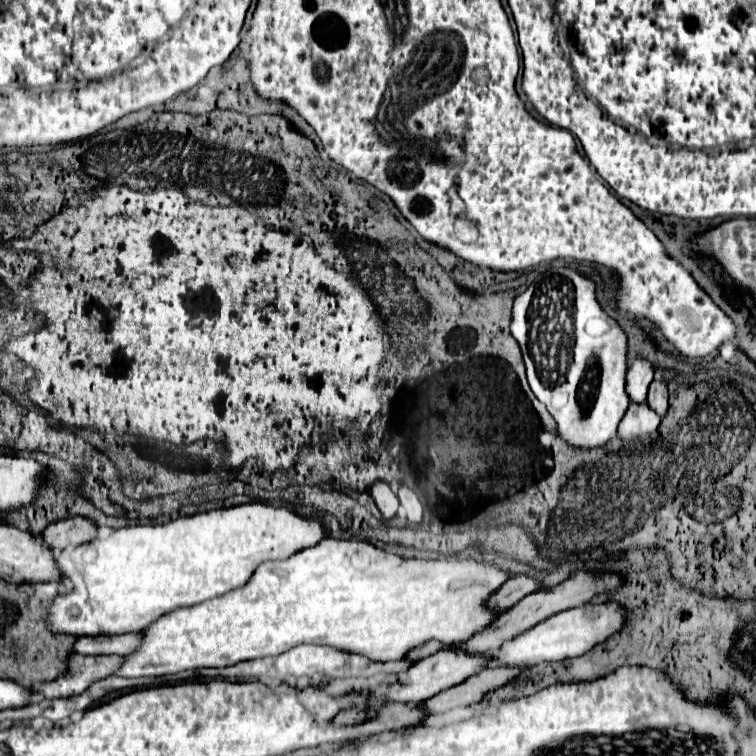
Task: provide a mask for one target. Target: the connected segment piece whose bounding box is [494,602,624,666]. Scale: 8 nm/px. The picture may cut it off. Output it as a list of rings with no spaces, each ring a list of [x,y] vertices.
[[[616,602],[584,604],[554,614],[544,622],[536,624],[534,628],[522,632],[520,636],[512,638],[512,642],[504,642],[504,646],[500,646],[498,652],[494,654],[494,660],[502,666],[534,666],[542,662],[582,656],[596,644],[604,642],[610,634],[620,630],[622,624],[624,624],[624,610]]]

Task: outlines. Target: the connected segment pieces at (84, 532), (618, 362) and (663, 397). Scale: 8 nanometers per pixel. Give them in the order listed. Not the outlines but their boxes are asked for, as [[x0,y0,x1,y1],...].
[[42,516,98,552],[510,266,630,448],[646,380,668,418]]

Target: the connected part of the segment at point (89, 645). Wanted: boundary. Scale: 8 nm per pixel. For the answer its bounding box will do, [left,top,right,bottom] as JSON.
[72,634,138,654]

